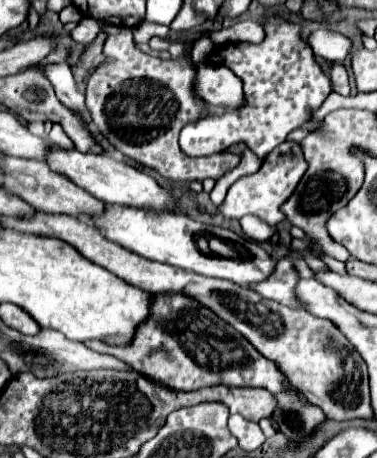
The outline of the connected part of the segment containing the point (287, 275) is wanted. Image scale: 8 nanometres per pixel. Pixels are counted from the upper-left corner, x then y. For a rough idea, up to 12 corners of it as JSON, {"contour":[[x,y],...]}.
{"contour":[[294,256],[280,260],[268,282],[248,288],[262,298],[300,308],[294,296]]}

